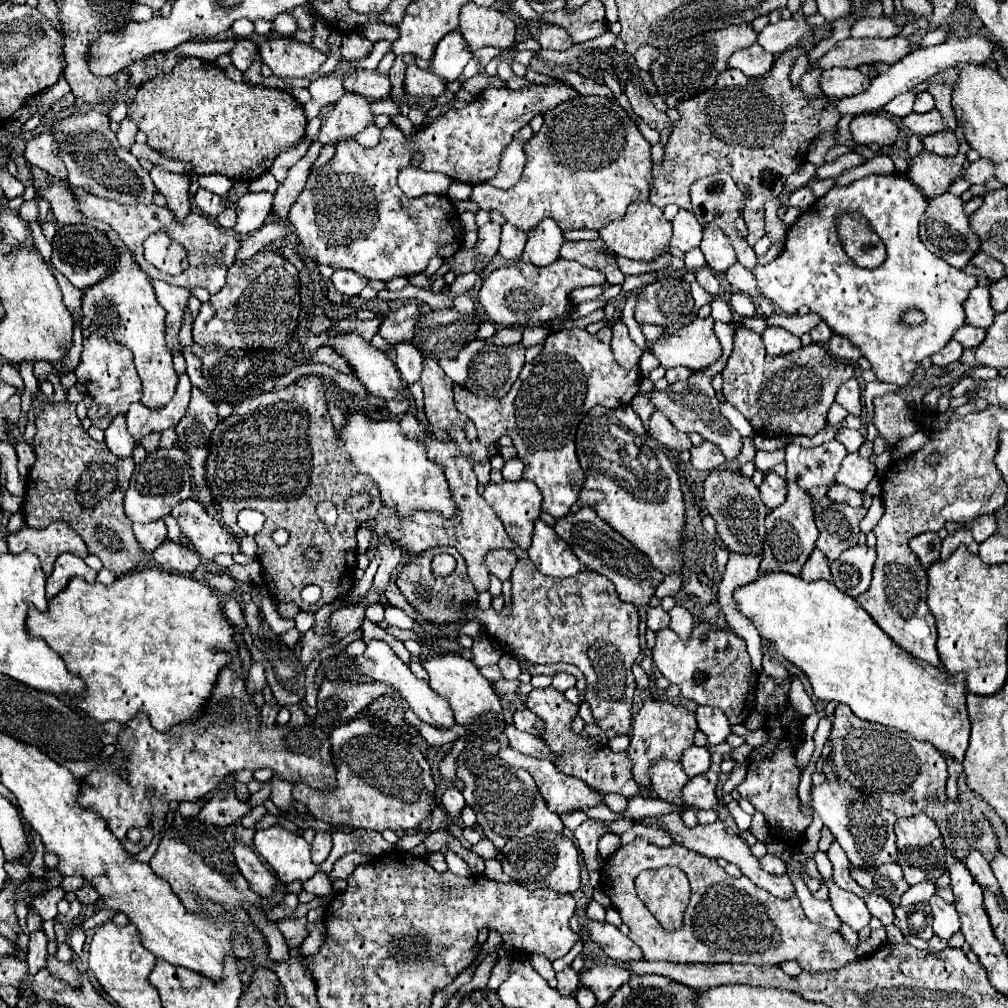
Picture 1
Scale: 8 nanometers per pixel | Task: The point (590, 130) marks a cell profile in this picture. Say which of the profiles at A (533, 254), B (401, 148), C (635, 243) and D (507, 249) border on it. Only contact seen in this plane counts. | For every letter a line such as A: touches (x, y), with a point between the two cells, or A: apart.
A: touches (546, 218)
B: touches (559, 103)
C: touches (625, 212)
D: touches (516, 226)

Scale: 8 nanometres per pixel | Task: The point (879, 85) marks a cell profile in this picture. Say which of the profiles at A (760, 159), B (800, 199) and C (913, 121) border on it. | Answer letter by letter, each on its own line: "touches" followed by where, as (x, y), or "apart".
A: touches (837, 108)
B: apart
C: apart

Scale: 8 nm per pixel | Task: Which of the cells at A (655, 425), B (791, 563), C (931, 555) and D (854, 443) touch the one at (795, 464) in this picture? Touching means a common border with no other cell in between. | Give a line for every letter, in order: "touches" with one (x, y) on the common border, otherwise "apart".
A: apart
B: touches (798, 484)
C: apart
D: touches (841, 444)

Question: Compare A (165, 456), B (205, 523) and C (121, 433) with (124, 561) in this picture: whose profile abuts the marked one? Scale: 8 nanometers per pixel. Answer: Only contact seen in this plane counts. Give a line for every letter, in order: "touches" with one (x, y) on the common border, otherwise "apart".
A: touches (124, 496)
B: apart
C: touches (113, 452)

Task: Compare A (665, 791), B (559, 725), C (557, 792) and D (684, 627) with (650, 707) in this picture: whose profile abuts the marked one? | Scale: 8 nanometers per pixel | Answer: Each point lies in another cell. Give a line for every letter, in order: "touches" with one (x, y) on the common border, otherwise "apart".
A: touches (653, 761)
B: touches (632, 772)
C: apart
D: apart

